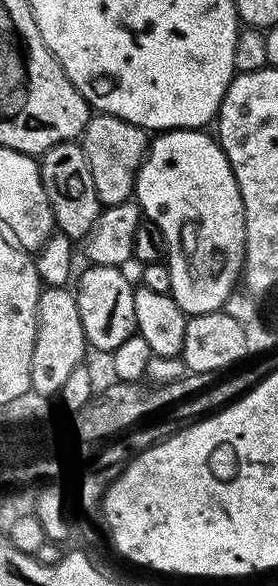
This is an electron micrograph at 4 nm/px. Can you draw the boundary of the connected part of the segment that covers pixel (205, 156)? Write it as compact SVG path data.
M180 128L178 130L163 130L158 133L159 136L150 141L147 149L147 155L143 164L139 167L139 173L135 179L135 190L133 199L139 206L139 211L150 223L158 226L163 235L163 247L165 249L165 263L169 274L171 275L170 296L181 306L181 310L188 316L197 314L209 314L218 312L224 307L223 304L231 296L231 291L235 288L235 283L240 283L241 273L245 268L245 253L247 250L247 227L245 226L245 206L241 198L241 190L237 186L237 178L229 166L229 158L223 153L223 148L219 145L218 139L214 135L206 136L206 131L192 130L189 128Z

